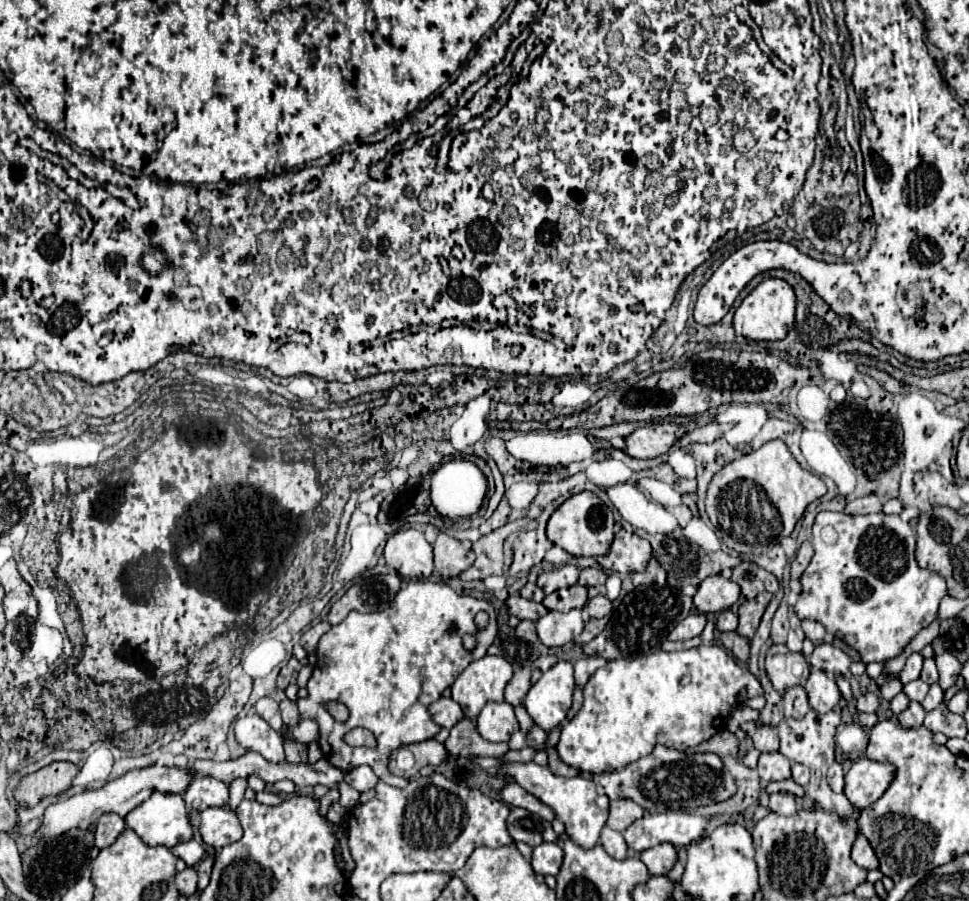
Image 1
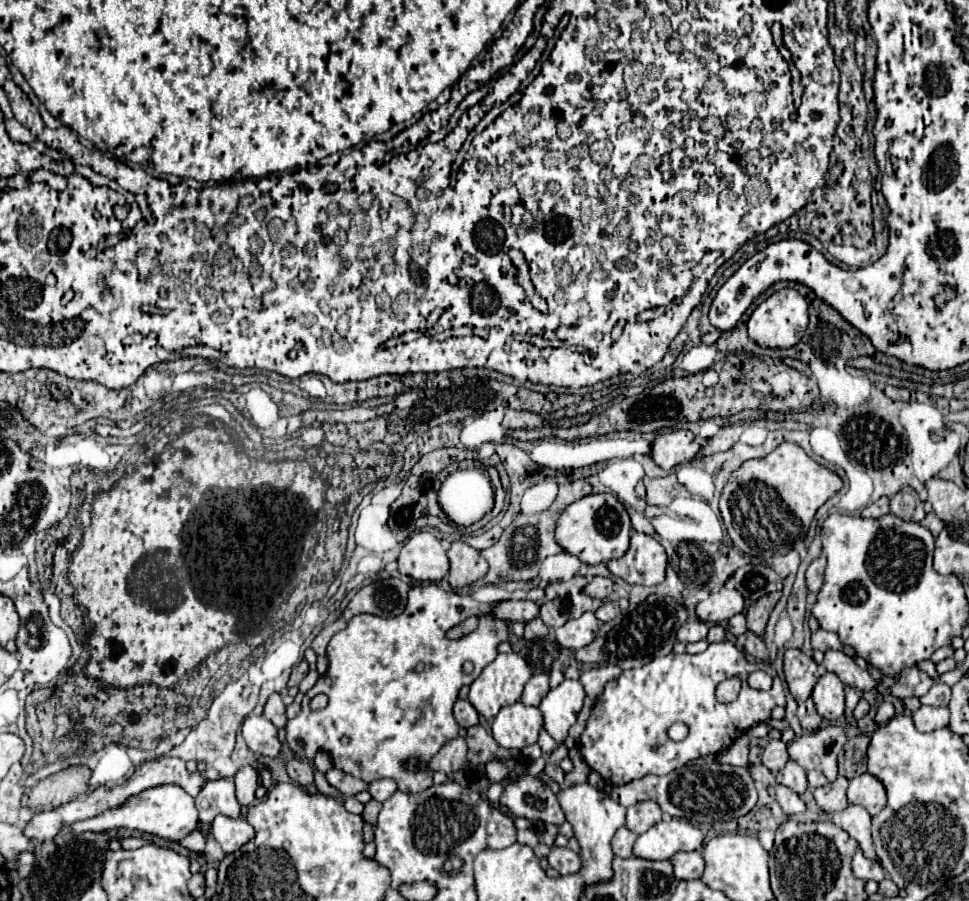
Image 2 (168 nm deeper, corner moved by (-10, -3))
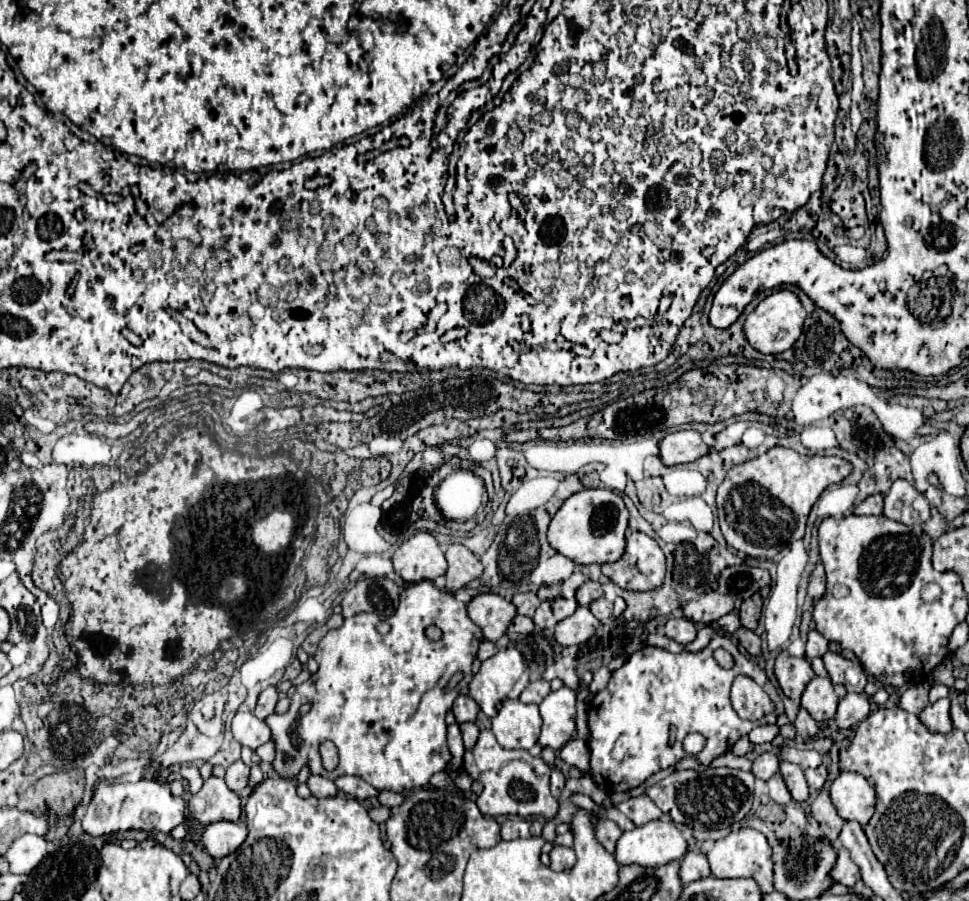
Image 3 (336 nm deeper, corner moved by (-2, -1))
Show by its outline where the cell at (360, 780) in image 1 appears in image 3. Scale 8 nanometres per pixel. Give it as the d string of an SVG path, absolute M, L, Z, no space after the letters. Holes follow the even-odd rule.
M380 790L380 792L378 792L378 802L380 802L382 806L392 808L392 806L402 804L402 802L404 802L404 796L398 794L398 792L392 792L392 790Z

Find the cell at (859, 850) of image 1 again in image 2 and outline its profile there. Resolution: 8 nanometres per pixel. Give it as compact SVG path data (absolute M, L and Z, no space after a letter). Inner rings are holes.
M860 850L852 858L852 872L860 880L876 880L876 882L880 882L880 880L886 878L884 868L878 862L872 864L872 860L868 860Z

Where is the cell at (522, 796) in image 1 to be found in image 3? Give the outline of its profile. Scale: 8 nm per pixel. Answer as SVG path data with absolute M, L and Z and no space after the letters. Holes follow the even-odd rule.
M482 730L476 746L464 754L464 770L472 780L480 780L484 790L478 796L478 808L486 816L516 814L516 816L542 816L546 822L558 814L560 802L550 794L550 766L526 750L514 752L502 748L492 730Z

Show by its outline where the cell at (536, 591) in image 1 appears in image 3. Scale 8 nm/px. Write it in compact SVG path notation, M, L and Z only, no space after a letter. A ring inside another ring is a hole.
M520 592L512 598L514 606L518 608L518 614L534 616L534 610L540 606L540 598L534 592Z

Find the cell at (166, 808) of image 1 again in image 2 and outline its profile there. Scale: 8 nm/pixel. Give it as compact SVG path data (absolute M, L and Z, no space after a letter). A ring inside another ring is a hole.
M162 784L162 786L148 788L136 796L130 796L124 804L116 808L110 808L94 818L75 822L68 827L73 834L82 833L84 830L108 832L108 830L126 828L126 830L138 830L138 832L162 836L166 840L182 840L192 830L196 830L196 824L198 824L198 810L194 806L194 798L176 784Z

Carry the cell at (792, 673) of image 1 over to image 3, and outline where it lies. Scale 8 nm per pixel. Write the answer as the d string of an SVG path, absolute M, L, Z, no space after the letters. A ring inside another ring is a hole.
M784 650L776 658L776 678L782 692L790 700L800 702L806 684L814 678L814 670L806 658L794 658Z

